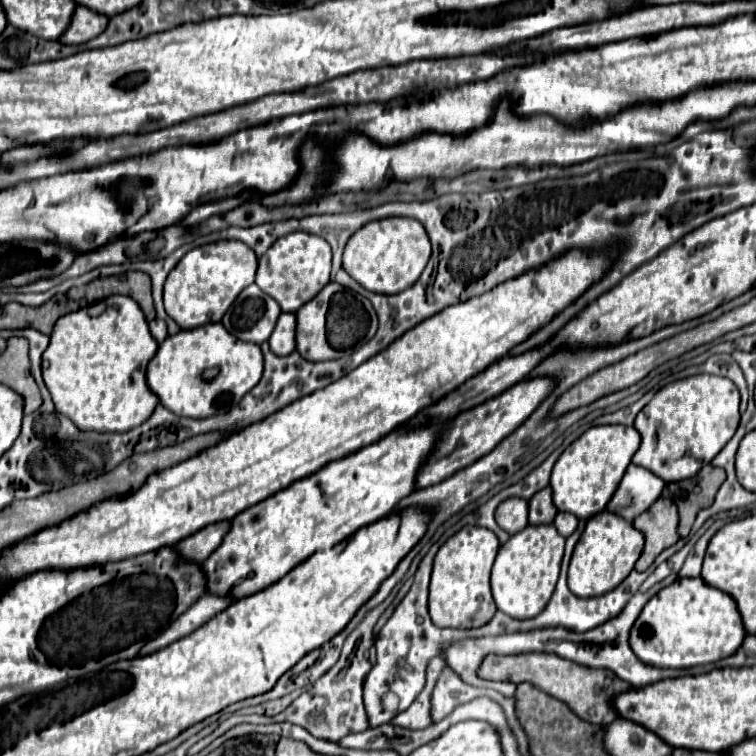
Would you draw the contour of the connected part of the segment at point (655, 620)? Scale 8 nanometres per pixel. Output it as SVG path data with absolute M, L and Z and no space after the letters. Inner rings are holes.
M683 577L661 589L647 601L631 627L629 645L647 665L655 667L693 667L717 663L733 655L745 639L745 627L731 595L709 587L701 577Z

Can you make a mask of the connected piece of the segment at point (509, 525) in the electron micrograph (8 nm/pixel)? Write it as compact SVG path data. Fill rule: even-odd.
M505 499L495 511L497 525L505 529L509 535L519 533L527 527L527 501L525 499Z

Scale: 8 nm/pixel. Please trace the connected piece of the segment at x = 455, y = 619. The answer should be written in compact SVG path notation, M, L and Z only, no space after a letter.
M465 525L439 547L429 585L429 615L437 627L471 629L485 625L493 617L497 607L489 589L489 573L497 551L495 533L479 525Z

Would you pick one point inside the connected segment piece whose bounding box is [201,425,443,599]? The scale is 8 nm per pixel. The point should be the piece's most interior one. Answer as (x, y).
(266, 541)

